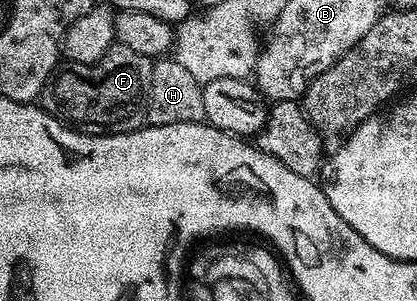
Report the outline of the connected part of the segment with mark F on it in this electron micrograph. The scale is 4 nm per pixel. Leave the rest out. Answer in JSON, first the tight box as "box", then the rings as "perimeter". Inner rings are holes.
{"box":[38,43,152,135],"perimeter":[[[119,43],[98,59],[98,63],[64,63],[46,79],[44,90],[40,92],[38,104],[52,117],[63,118],[69,126],[82,127],[83,132],[99,135],[101,133],[133,133],[145,124],[148,116],[148,88],[152,74],[152,61]]]}

